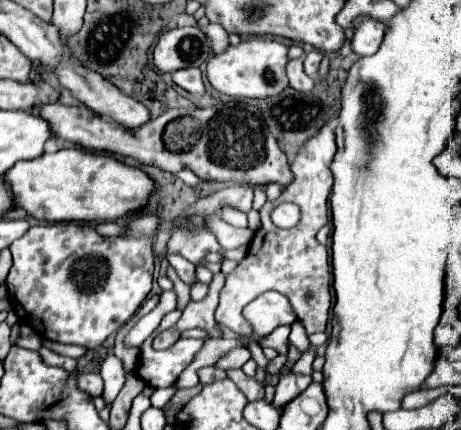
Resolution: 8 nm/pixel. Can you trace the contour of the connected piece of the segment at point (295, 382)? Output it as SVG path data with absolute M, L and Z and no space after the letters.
M295 374L279 376L279 384L277 384L277 388L275 388L273 406L281 412L281 408L283 408L289 400L295 400L309 384L311 384L311 376L295 376Z

